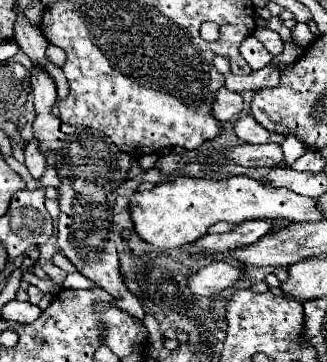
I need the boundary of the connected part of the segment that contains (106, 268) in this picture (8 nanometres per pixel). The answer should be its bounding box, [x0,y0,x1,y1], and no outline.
[31,66,145,320]

